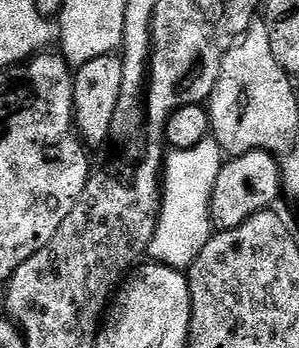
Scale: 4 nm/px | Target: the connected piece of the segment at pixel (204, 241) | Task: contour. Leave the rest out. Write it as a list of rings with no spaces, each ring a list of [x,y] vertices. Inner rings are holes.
[[[213,137],[183,151],[171,150],[165,156],[162,213],[158,218],[156,233],[152,237],[148,252],[153,262],[163,263],[166,267],[189,269],[200,249],[208,245],[212,234],[210,206],[223,162],[222,146]]]

